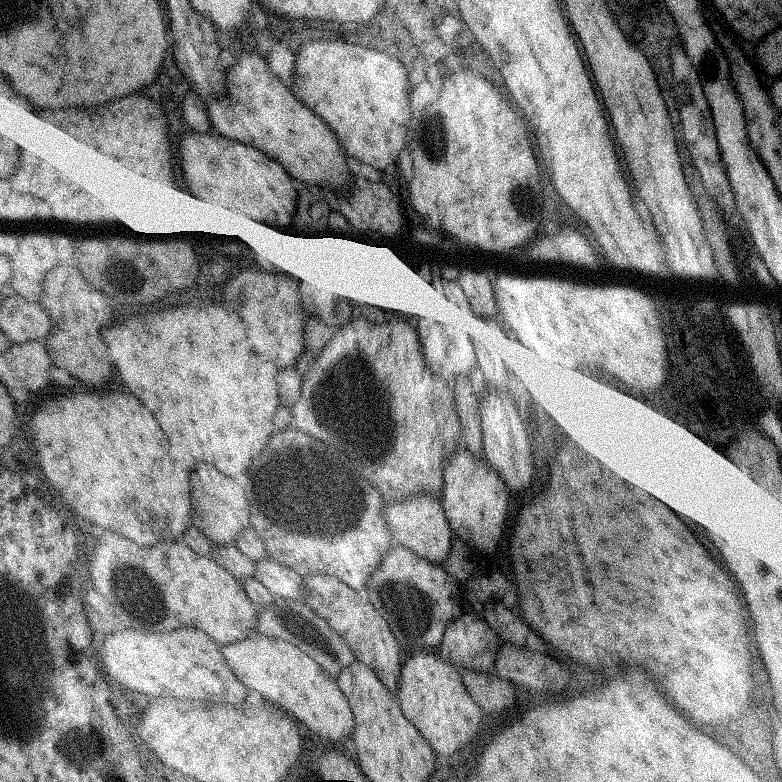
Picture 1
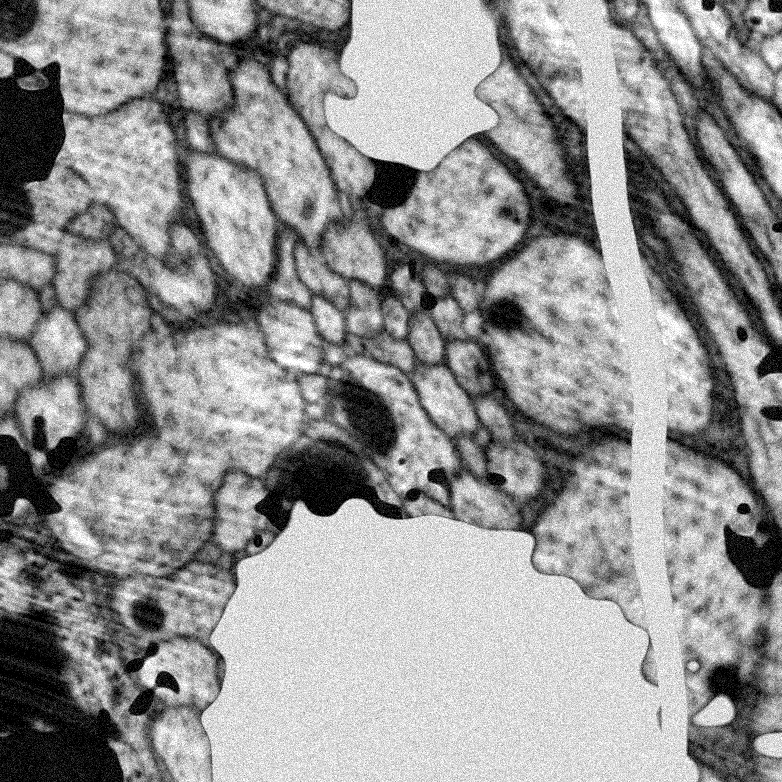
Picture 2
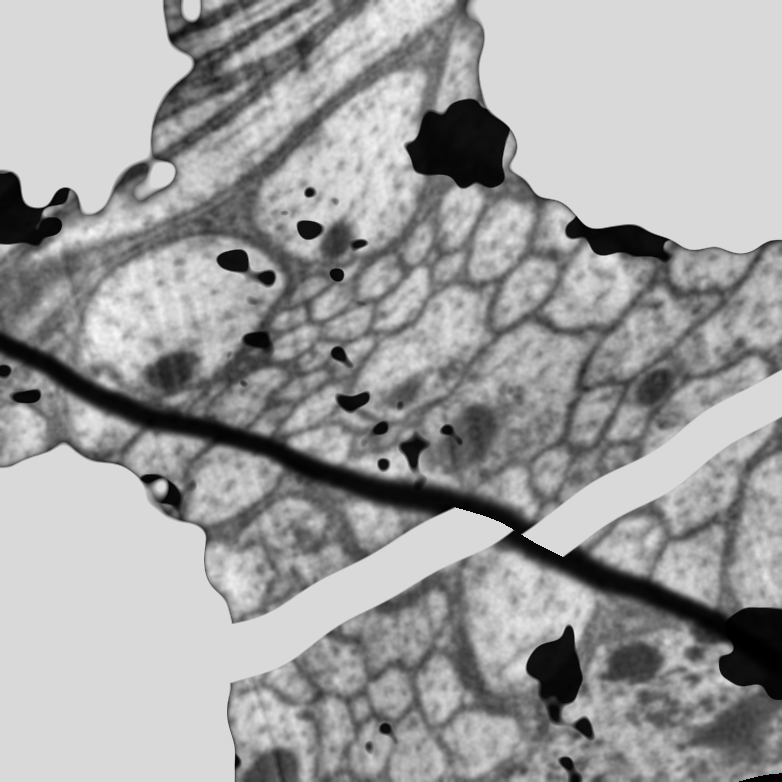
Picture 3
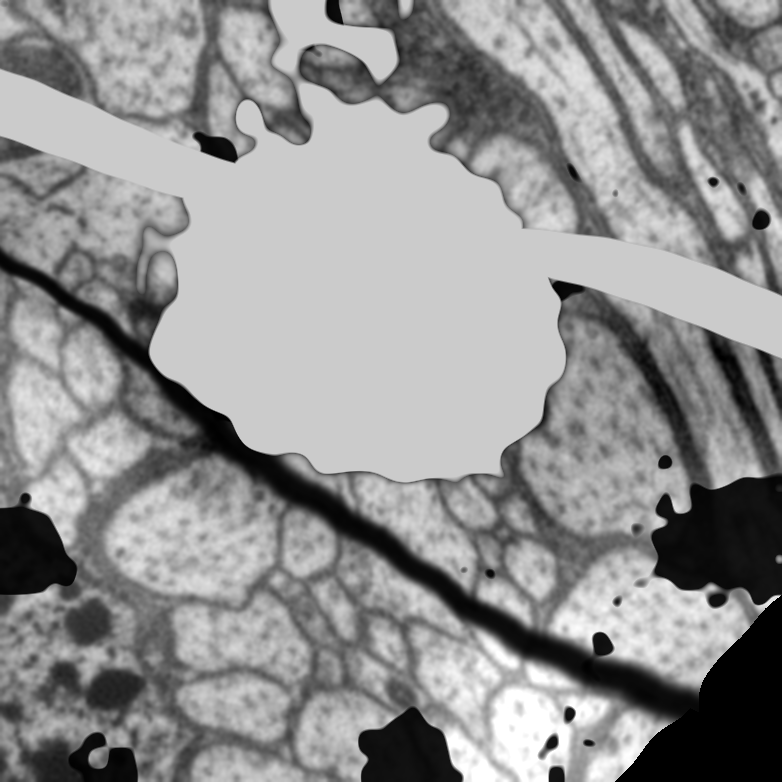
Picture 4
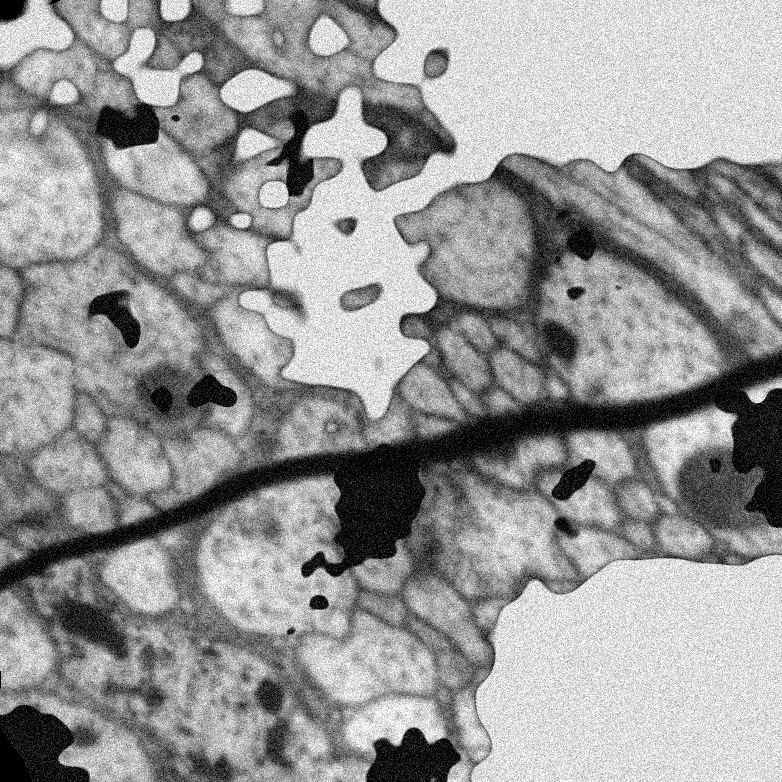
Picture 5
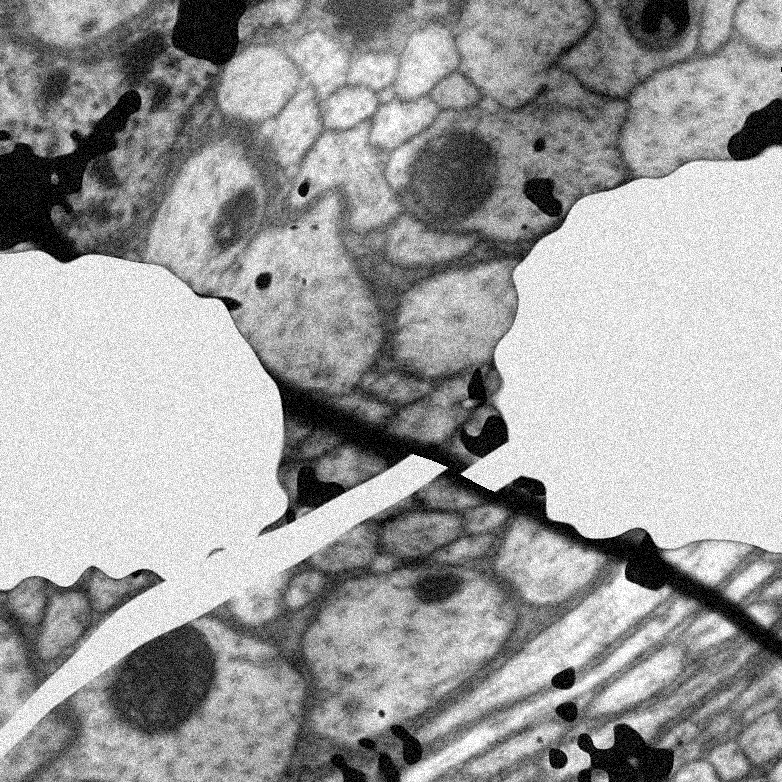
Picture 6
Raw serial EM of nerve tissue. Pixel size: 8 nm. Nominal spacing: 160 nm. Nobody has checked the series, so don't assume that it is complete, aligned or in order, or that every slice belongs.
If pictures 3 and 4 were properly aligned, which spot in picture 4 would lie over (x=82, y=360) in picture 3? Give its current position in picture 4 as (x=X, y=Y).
(x=472, y=117)

